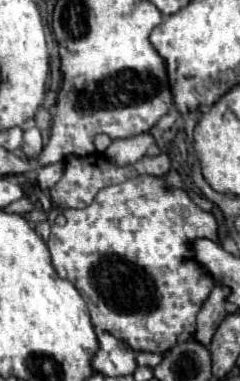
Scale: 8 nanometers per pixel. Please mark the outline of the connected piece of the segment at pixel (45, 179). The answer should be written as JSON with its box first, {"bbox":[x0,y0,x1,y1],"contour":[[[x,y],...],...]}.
{"bbox":[36,162,64,188],"contour":[[[56,162],[56,164],[48,164],[44,168],[40,168],[36,182],[40,188],[52,188],[64,174],[64,162]]]}

